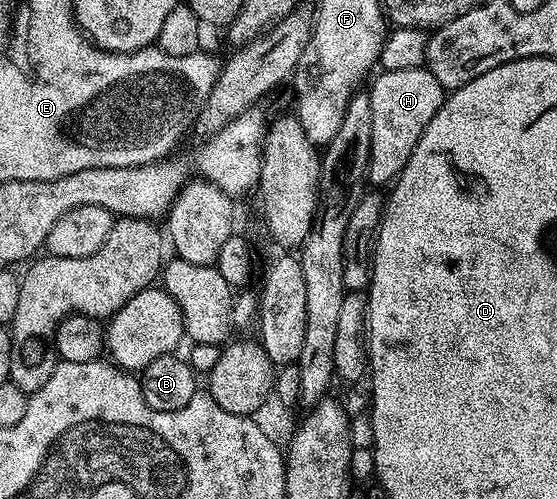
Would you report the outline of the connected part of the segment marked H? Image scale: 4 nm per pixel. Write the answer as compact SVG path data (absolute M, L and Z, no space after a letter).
M424 66L415 69L395 69L381 71L373 87L368 88L371 101L371 153L369 154L369 168L365 174L366 180L377 187L388 188L400 175L407 165L411 153L415 153L415 145L419 145L419 137L423 137L423 129L431 125L431 117L439 113L447 98L446 88L435 81L435 77Z

